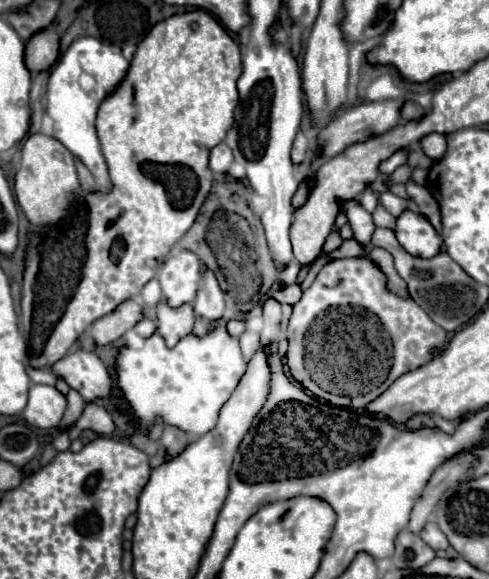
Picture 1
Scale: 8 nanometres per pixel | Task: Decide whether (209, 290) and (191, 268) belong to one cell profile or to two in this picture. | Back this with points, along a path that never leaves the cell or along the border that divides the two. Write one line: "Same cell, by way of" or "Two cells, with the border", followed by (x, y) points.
Two cells, with the border (192, 303), (195, 299), (198, 287), (200, 286), (200, 281), (202, 281), (202, 271), (204, 268)

